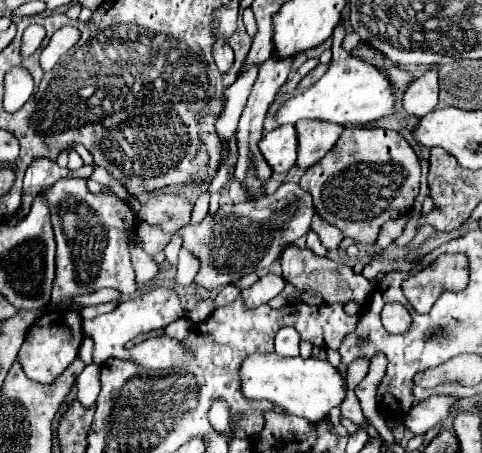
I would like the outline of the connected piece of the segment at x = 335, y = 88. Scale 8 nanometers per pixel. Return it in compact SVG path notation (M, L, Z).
M338 24L336 32L332 34L332 62L328 72L308 90L304 90L302 94L296 94L292 98L288 98L282 108L276 112L276 120L278 124L296 124L296 120L302 118L312 118L312 120L326 120L326 122L334 122L334 124L342 124L342 126L372 126L376 120L384 118L384 116L394 116L396 114L396 98L394 98L394 90L386 78L386 74L378 68L372 66L348 52L342 50L342 40L344 40L346 32L342 28L342 24Z

